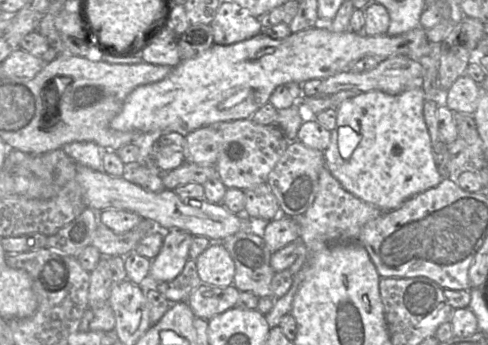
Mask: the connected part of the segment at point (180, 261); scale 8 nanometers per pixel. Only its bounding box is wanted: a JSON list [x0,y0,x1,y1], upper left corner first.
[149,230,193,282]

